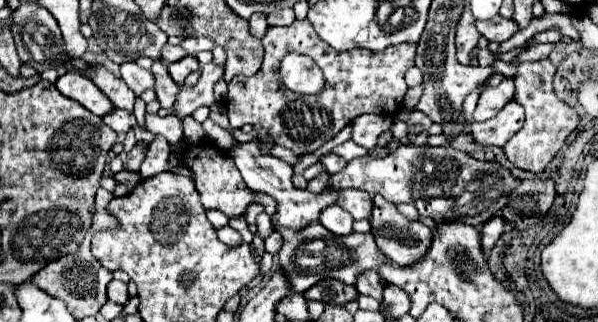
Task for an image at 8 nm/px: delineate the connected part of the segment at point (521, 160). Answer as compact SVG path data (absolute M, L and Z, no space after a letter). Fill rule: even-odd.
M538 60L538 62L522 62L518 66L518 74L514 76L514 82L516 82L514 98L524 106L526 122L522 130L518 130L506 142L504 152L514 166L536 172L536 174L546 168L546 164L554 158L554 154L564 146L564 140L568 138L568 134L578 126L576 111L554 96L554 90L552 90L554 72L556 68L552 66L550 60Z

